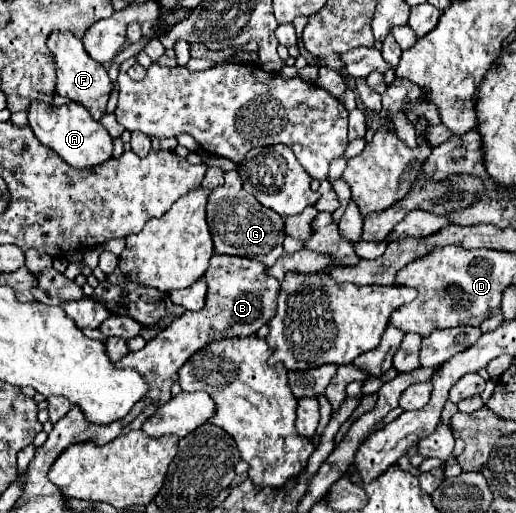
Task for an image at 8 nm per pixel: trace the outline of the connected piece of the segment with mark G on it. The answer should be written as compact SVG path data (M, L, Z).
M226 171L226 183L210 193L206 219L214 239L216 253L250 257L264 263L266 267L270 267L282 255L282 241L286 237L282 217L270 211L268 207L262 207L252 193L246 193L242 189L242 179L236 171Z

